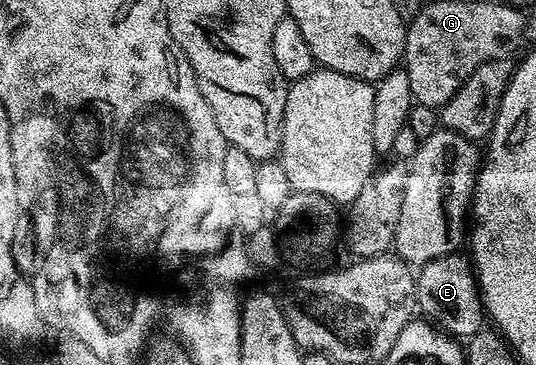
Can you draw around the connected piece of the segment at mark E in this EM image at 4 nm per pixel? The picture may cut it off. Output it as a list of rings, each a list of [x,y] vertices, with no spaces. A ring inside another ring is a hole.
[[[464,253],[443,255],[434,261],[424,264],[416,275],[416,302],[418,311],[425,320],[431,321],[448,337],[455,337],[460,341],[467,341],[477,335],[486,323],[484,303],[480,299],[480,286],[476,280],[476,271],[472,267],[471,258]]]

